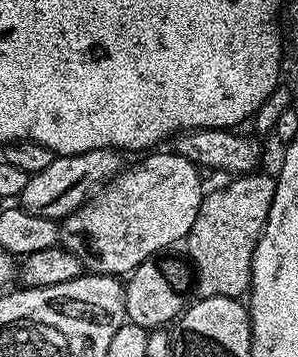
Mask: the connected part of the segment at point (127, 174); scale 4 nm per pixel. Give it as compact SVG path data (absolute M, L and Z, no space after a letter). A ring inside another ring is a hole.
M153 151L148 154L149 157L145 161L145 165L133 165L122 168L121 172L113 178L112 181L106 181L88 201L84 201L70 217L64 218L59 225L59 241L60 244L71 255L75 255L81 261L82 266L90 273L108 273L110 275L128 275L132 273L135 267L139 267L139 263L143 263L149 257L156 257L157 254L166 252L173 244L184 242L191 231L191 223L195 223L195 215L199 215L199 207L201 206L202 192L201 183L203 173L198 166L192 161L188 161L186 157L181 157L178 153L166 151L166 153L157 153L161 151Z

